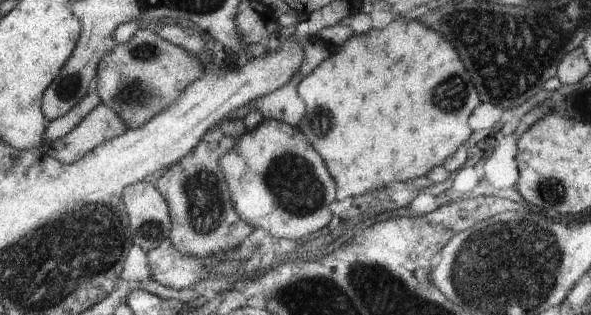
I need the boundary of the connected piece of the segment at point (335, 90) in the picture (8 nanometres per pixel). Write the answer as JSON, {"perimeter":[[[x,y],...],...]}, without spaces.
{"perimeter":[[[410,20],[408,22],[390,22],[384,30],[370,30],[362,36],[350,38],[346,44],[340,46],[336,52],[332,52],[327,60],[324,60],[298,84],[297,92],[306,106],[306,113],[297,128],[304,134],[309,144],[316,146],[314,150],[322,156],[324,164],[328,166],[328,170],[336,182],[338,201],[342,201],[348,196],[352,198],[360,196],[360,194],[366,194],[372,190],[375,192],[379,189],[385,190],[394,182],[408,183],[415,178],[426,177],[437,166],[443,166],[444,162],[470,138],[472,130],[468,126],[468,118],[470,118],[472,110],[480,104],[478,92],[476,92],[474,84],[470,82],[468,72],[462,70],[462,62],[460,62],[456,50],[450,44],[446,44],[442,36],[434,34],[434,30],[422,26],[420,22],[410,22]]]}

